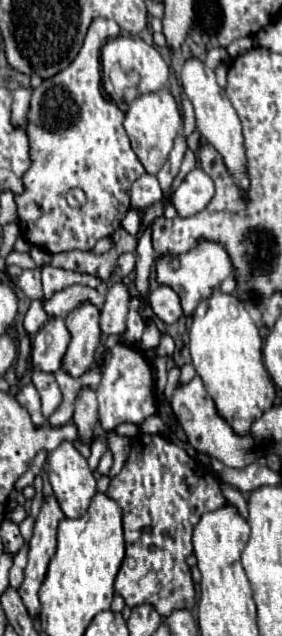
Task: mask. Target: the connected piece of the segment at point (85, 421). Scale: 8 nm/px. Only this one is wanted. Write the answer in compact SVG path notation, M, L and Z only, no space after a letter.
M82 387L76 401L74 401L74 423L78 427L80 439L82 443L90 445L92 439L92 429L94 423L98 421L98 399L96 399L96 391L90 387Z

